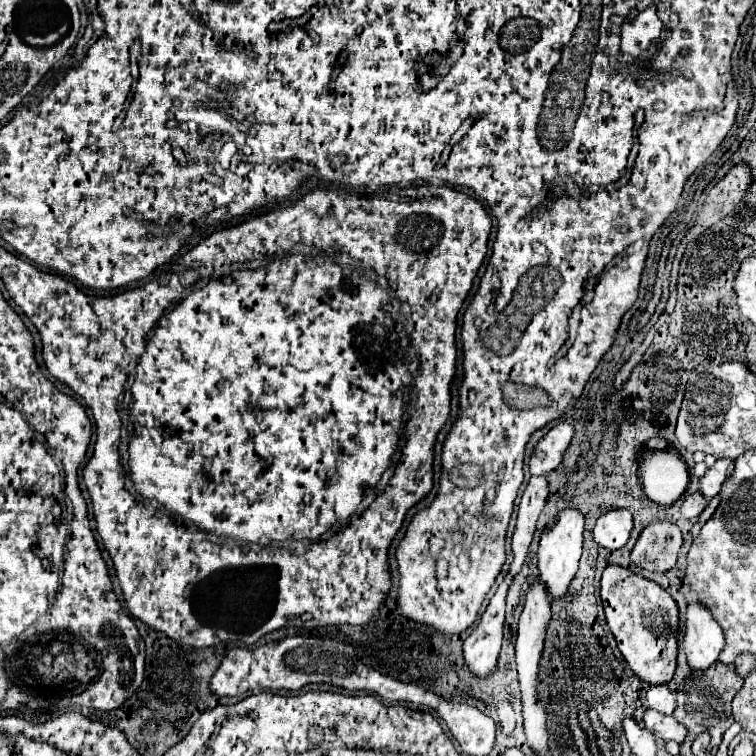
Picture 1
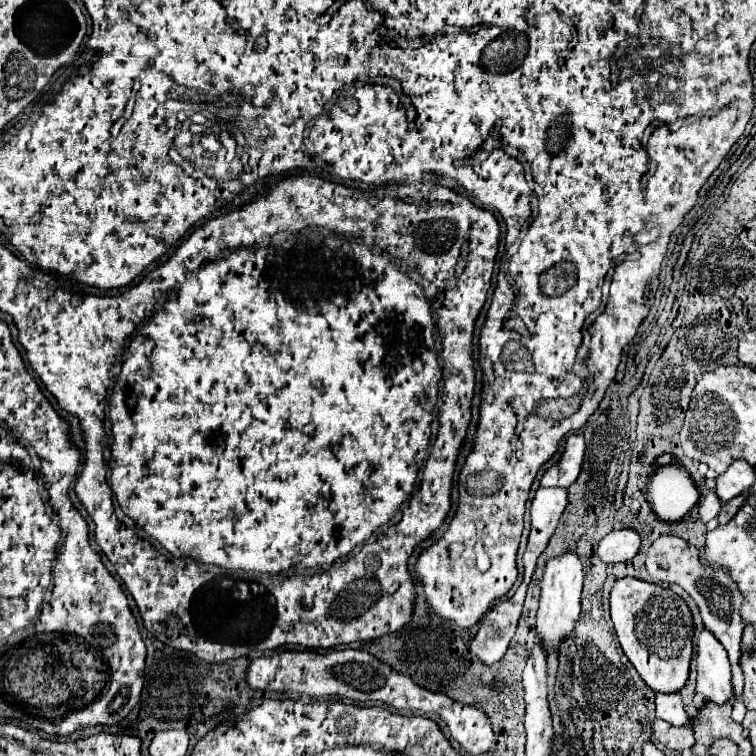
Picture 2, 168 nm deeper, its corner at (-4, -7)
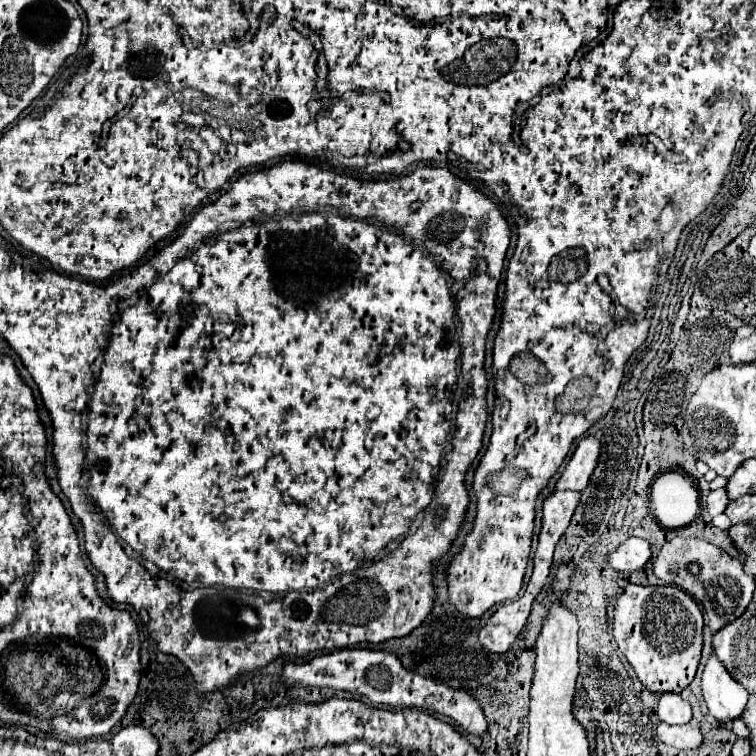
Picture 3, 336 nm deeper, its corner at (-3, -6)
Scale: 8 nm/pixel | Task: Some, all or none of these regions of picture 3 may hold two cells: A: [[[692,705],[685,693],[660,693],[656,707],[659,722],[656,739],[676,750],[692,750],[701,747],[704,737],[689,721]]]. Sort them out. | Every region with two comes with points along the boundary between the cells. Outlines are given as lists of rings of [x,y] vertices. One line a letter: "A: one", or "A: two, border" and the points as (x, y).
A: two, border (660, 722), (665, 721), (671, 725), (688, 723)

